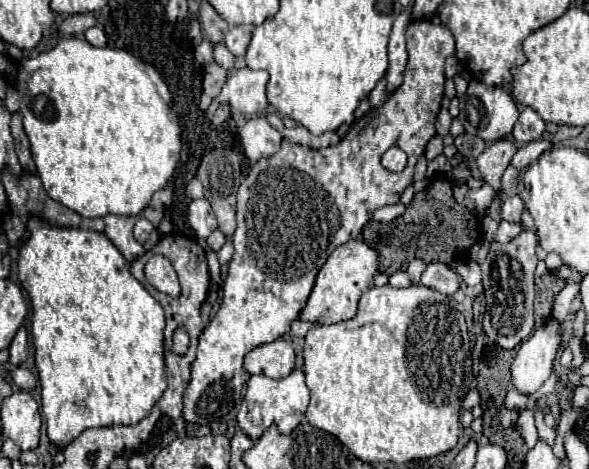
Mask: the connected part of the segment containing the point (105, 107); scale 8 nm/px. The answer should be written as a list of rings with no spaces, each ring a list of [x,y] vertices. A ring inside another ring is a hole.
[[[69,37],[69,39],[61,39],[51,51],[43,51],[37,57],[31,59],[23,59],[19,63],[19,71],[17,71],[17,81],[21,83],[21,115],[23,115],[23,127],[31,145],[31,155],[33,161],[37,163],[37,175],[43,181],[45,191],[49,193],[49,197],[69,209],[73,209],[75,213],[83,215],[83,217],[105,217],[109,213],[113,215],[139,215],[147,203],[151,201],[151,195],[159,189],[163,189],[175,167],[179,161],[179,151],[181,151],[181,127],[179,127],[179,119],[177,113],[173,111],[173,103],[171,103],[171,93],[165,85],[165,81],[161,79],[161,75],[155,71],[153,65],[133,57],[131,53],[123,51],[123,49],[111,49],[111,47],[93,47],[91,43],[87,43],[85,39],[79,37]]]

